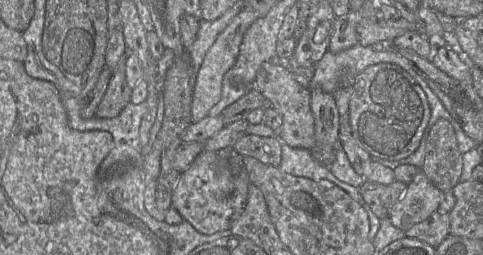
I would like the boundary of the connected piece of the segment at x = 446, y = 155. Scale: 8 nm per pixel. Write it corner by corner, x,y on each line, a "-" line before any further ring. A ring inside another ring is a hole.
439,119
431,128
426,140
421,170
442,192
452,190
460,181
463,153
459,150
453,126

